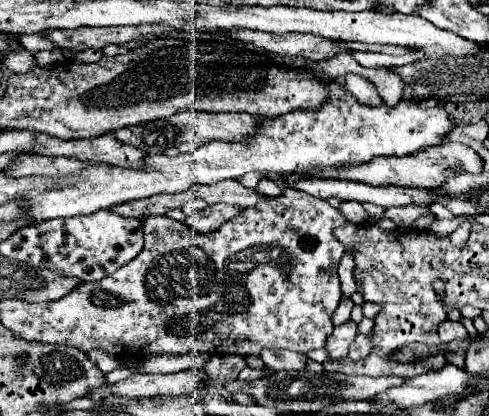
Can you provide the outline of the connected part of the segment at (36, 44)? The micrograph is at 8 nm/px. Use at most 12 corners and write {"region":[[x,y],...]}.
{"region":[[43,33],[23,35],[21,43],[33,55],[43,49],[57,49],[58,46]]}

